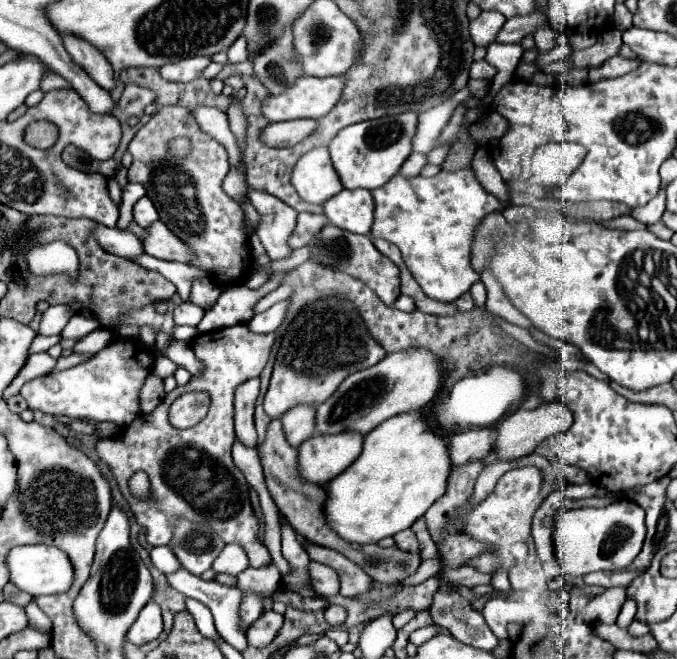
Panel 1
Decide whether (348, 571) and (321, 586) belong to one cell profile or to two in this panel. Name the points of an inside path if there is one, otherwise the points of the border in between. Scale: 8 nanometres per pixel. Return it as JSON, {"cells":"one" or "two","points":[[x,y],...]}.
{"cells":"two","points":[[311,561],[324,563],[336,571],[340,579],[338,594]]}

